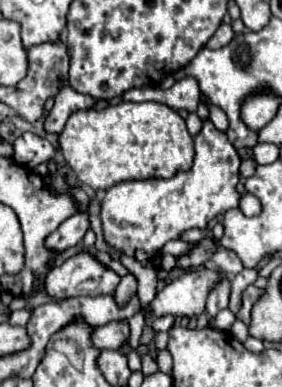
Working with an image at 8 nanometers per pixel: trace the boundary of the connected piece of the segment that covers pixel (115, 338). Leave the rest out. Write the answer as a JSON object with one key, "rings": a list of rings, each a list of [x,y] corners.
{"rings":[[[110,321],[102,327],[96,327],[94,335],[90,335],[90,339],[94,339],[94,347],[98,349],[122,349],[128,343],[128,337],[128,321]]]}

